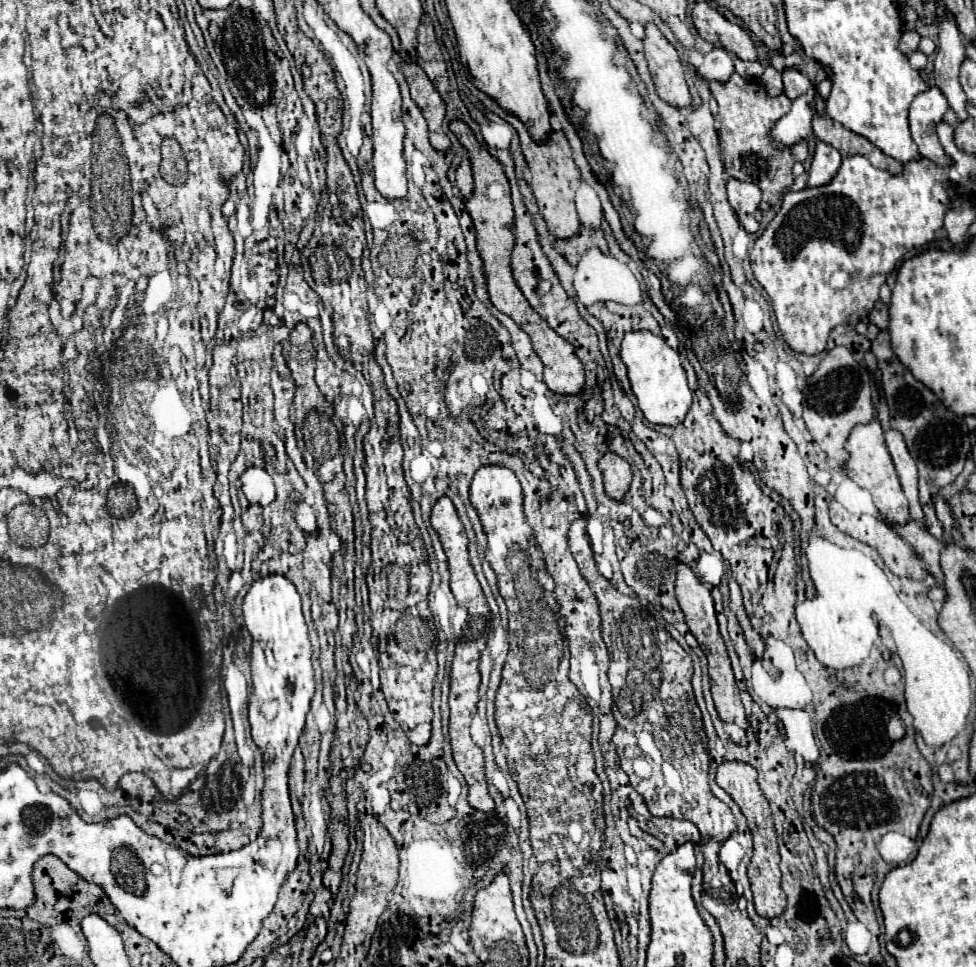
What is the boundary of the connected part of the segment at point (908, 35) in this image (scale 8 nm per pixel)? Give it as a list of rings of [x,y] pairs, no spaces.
[[[904,31],[902,35],[902,41],[900,41],[900,51],[910,55],[918,49],[918,41],[920,41],[920,35],[916,31]]]

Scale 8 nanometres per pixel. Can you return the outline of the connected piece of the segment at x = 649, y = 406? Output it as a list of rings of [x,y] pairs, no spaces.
[[[634,331],[624,335],[620,355],[628,367],[628,379],[646,419],[654,425],[670,427],[684,421],[692,405],[692,391],[688,387],[686,371],[682,367],[678,351],[674,351],[660,335],[654,335],[650,331]]]

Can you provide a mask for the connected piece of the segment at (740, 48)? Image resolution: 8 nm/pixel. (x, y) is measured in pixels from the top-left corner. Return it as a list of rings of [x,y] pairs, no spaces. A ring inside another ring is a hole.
[[[706,1],[694,5],[692,21],[694,21],[694,27],[698,29],[700,37],[704,37],[706,41],[714,43],[716,47],[726,47],[728,51],[736,53],[740,59],[758,61],[758,53],[756,53],[756,47],[752,43],[752,37],[748,35],[748,31],[744,31],[736,23],[730,23]]]

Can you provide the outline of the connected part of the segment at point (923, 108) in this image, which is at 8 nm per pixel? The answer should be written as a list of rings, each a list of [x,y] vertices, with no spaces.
[[[936,87],[922,91],[912,101],[910,107],[912,137],[920,149],[920,155],[930,159],[934,165],[952,165],[936,135],[936,123],[944,117],[946,109],[948,109],[948,101],[944,93]]]

